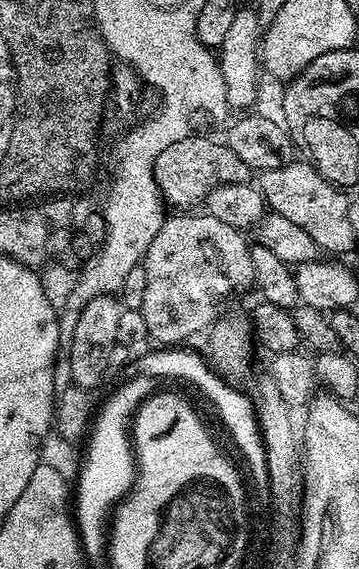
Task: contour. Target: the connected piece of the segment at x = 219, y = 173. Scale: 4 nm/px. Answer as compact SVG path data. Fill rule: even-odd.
M193 133L166 147L155 159L152 169L162 198L169 206L174 205L177 209L197 206L194 204L199 200L201 202L207 196L207 190L215 186L249 184L254 175L249 165L230 150L227 142L202 137L199 133Z

